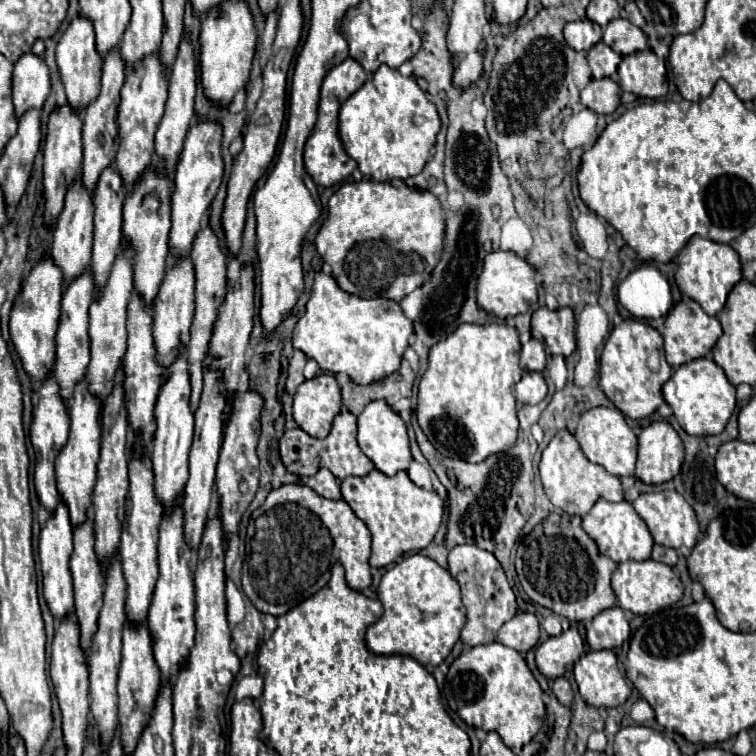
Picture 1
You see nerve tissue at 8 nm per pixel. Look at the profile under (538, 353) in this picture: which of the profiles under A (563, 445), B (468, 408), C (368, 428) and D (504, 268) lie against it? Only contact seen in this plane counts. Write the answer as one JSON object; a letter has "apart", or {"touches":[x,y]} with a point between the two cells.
{"A":"apart","B":{"touches":[518,359]},"C":"apart","D":"apart"}

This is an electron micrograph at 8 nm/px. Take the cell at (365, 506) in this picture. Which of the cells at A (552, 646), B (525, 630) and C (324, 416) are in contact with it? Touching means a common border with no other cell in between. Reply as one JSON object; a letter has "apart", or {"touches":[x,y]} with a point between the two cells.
{"A":"apart","B":"apart","C":"apart"}

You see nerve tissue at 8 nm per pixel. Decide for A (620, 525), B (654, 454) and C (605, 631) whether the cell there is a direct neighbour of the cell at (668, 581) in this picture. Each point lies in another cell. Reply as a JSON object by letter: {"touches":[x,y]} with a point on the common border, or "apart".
{"A":{"touches":[634,560]},"B":"apart","C":{"touches":[622,609]}}

